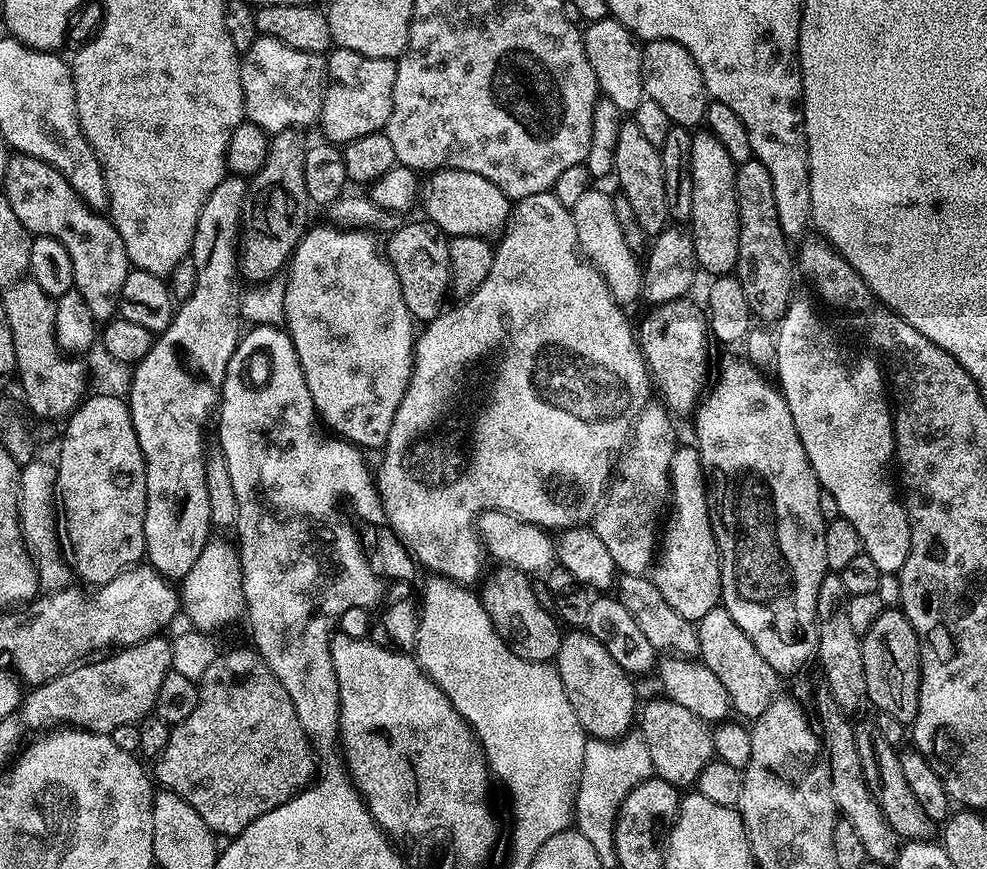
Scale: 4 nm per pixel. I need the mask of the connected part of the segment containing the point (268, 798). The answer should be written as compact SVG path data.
M236 648L233 652L221 651L198 683L200 685L198 710L194 710L194 714L190 714L190 718L186 718L186 722L171 725L166 750L162 750L162 754L155 757L154 760L154 764L156 764L154 780L161 789L181 796L187 804L194 806L194 810L198 810L198 814L202 814L202 822L206 822L206 826L210 826L213 832L221 837L231 838L237 836L242 830L246 830L246 826L250 826L250 822L262 818L262 814L282 806L290 798L294 798L299 792L309 787L313 783L314 773L318 768L318 760L315 760L317 757L314 755L312 742L304 733L302 722L298 722L298 714L294 710L294 702L290 702L290 694L286 694L286 686L282 686L282 682L278 682L274 670L270 670L270 666L259 652L255 650L247 652L244 648Z

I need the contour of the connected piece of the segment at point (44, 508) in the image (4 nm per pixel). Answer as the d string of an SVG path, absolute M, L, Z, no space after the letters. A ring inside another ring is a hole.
M33 462L21 467L20 470L20 533L24 539L26 550L30 554L30 558L36 567L36 573L40 579L41 589L45 593L59 592L61 587L69 583L68 576L70 577L70 564L67 559L60 560L60 552L62 556L62 540L59 535L52 536L52 508L57 507L57 489L54 487L54 468L50 463L39 464Z

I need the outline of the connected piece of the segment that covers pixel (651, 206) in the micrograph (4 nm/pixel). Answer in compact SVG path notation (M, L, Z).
M634 122L621 123L618 130L617 148L613 156L614 179L620 183L619 191L630 202L638 226L646 230L649 238L655 238L663 228L669 227L670 217L666 206L666 186L662 174L662 158L659 148L650 146L642 130Z

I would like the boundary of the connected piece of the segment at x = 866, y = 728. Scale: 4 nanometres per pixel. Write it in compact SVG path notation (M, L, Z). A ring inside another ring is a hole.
M875 723L855 725L856 742L858 744L858 758L862 758L862 774L874 802L878 804L886 822L890 822L892 829L900 835L901 841L927 840L933 834L934 821L926 818L926 810L914 798L906 777L902 774L900 756L897 749L887 744L880 735Z

